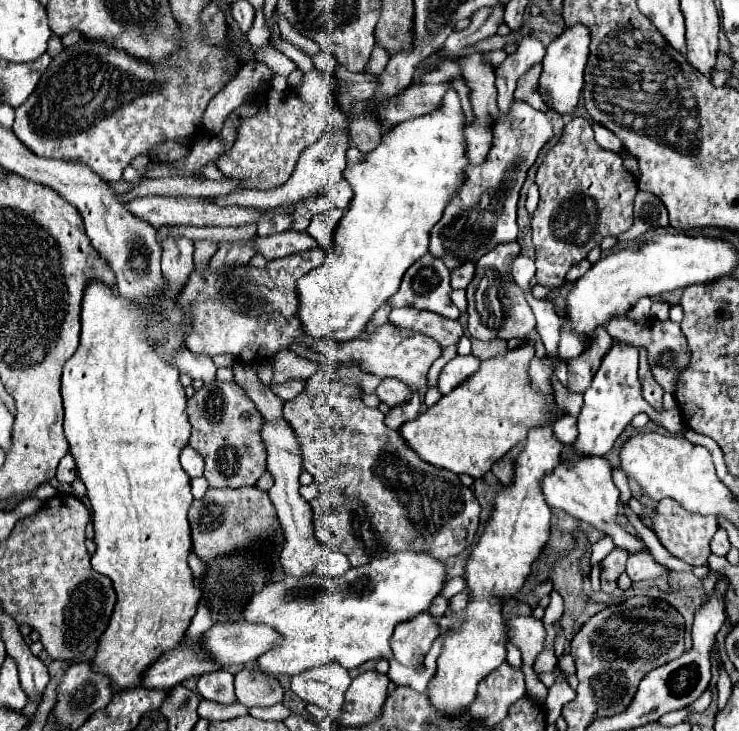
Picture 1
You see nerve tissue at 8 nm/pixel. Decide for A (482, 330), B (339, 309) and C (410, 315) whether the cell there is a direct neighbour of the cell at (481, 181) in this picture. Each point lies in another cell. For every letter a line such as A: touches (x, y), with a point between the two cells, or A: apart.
A: touches (494, 246)
B: touches (446, 207)
C: apart

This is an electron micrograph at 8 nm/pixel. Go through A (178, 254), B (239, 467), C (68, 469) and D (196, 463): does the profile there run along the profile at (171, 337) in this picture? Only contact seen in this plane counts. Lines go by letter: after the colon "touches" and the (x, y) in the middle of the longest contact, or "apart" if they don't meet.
A: touches (169, 288)
B: touches (188, 420)
C: touches (74, 463)
D: touches (181, 464)

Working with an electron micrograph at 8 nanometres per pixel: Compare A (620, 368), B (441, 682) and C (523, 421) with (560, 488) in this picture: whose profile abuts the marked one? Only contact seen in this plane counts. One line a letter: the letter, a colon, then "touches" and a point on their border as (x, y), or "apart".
A: touches (583, 454)
B: touches (546, 473)
C: apart

